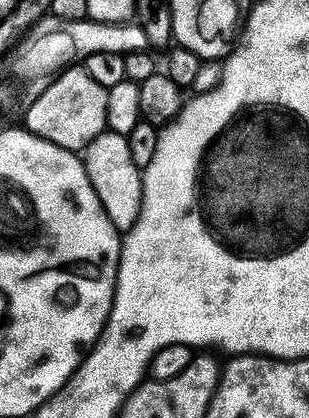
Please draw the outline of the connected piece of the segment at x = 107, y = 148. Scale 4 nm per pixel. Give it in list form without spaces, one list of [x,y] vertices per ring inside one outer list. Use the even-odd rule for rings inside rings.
[[[106,129],[81,151],[81,157],[85,172],[89,176],[89,184],[93,184],[93,192],[97,192],[101,208],[105,208],[105,216],[113,220],[120,232],[131,230],[143,203],[143,176],[141,168],[133,164],[127,135]]]

